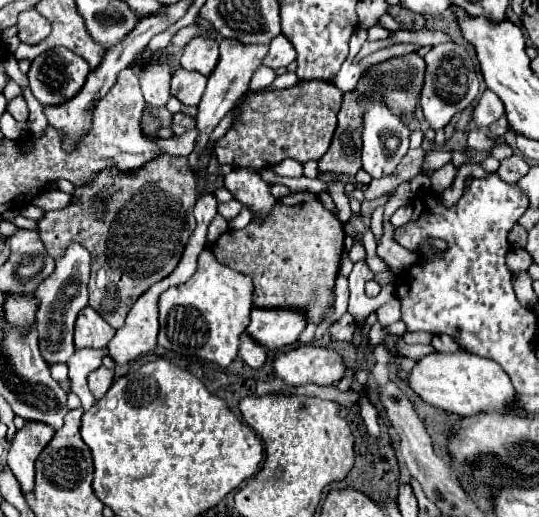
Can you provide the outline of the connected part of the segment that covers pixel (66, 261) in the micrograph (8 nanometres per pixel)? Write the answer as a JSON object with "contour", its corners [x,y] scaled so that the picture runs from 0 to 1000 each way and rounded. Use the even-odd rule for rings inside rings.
{"contour":[[[137,470],[122,489],[104,501],[100,528],[74,547],[67,559],[67,578],[74,578],[74,602],[67,602],[67,636],[74,644],[74,683],[89,706],[122,702],[137,675],[137,621],[145,605],[163,590],[163,536],[167,536],[167,493],[163,485]]]}

